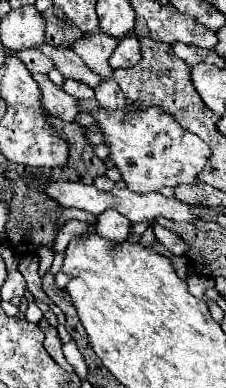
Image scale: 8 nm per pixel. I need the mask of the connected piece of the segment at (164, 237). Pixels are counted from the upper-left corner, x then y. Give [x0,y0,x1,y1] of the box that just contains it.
[152,225,188,257]

